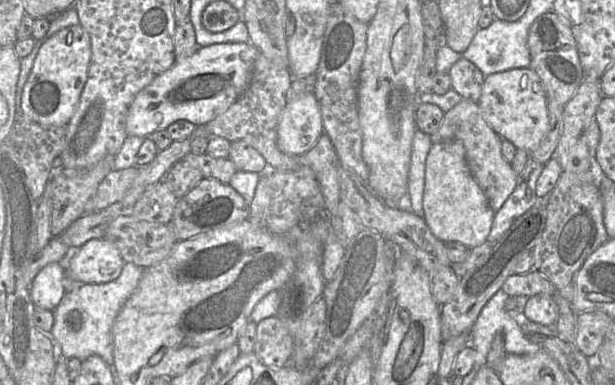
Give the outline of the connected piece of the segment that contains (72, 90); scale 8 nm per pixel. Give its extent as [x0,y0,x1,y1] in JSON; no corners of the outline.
[22,24,91,126]

